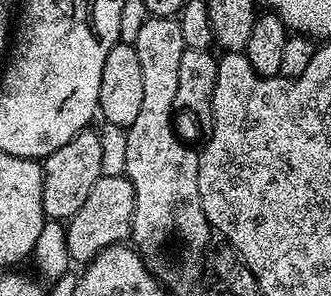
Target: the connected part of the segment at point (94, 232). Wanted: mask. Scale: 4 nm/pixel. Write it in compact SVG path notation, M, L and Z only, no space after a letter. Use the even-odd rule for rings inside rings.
M103 174L98 178L96 184L92 184L92 192L88 192L80 212L76 212L65 223L71 263L85 264L93 260L104 248L125 243L130 238L130 225L135 208L136 192L125 174Z

